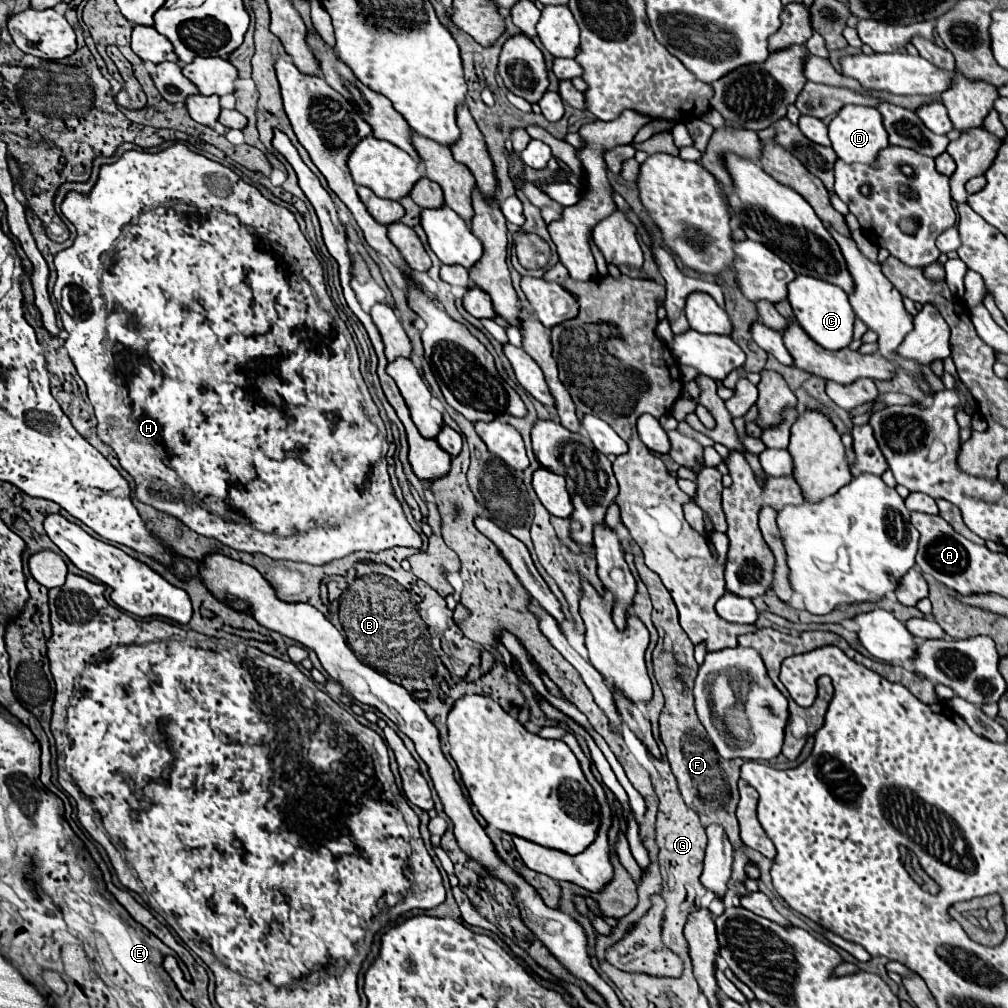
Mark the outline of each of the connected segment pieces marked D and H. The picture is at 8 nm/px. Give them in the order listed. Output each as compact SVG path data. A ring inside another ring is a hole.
M854 104L842 106L840 112L832 118L828 130L830 130L830 140L832 140L834 152L838 154L840 160L844 160L848 164L852 164L852 162L870 164L876 160L878 150L888 146L888 134L884 130L882 116L872 106L854 106Z
M176 142L166 150L160 150L154 154L142 152L142 150L128 150L114 164L104 164L100 168L98 182L90 190L90 194L82 194L74 190L66 194L62 202L62 214L76 226L74 244L58 252L54 258L54 264L58 270L58 280L54 284L54 298L58 304L58 314L62 318L64 330L68 332L64 348L70 354L80 378L88 388L88 398L94 406L94 414L98 420L98 438L116 452L120 466L134 478L136 482L134 494L140 502L150 504L156 510L166 512L170 516L176 516L178 520L182 520L182 524L186 524L196 534L214 538L240 552L260 552L276 560L282 558L282 560L294 560L294 562L306 562L306 564L326 564L326 562L344 558L356 550L380 552L394 546L420 548L422 544L420 534L410 526L404 514L402 502L394 496L394 490L390 484L388 464L386 464L388 442L386 442L386 432L382 432L384 420L380 418L378 408L360 374L360 359L353 337L334 308L333 300L326 289L321 263L312 252L298 222L294 220L294 214L288 208L264 198L256 186L246 184L238 174L234 174L230 168L222 166L220 162L190 150L182 142ZM276 242L282 244L284 248L278 246ZM138 302L142 302L142 306L146 308L134 308Z

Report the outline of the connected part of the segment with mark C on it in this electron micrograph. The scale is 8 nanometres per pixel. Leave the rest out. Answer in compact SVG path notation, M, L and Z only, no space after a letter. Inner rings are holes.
M796 274L796 278L788 284L788 300L792 304L798 324L806 330L806 334L814 342L818 342L820 346L828 350L840 350L850 344L856 314L850 308L848 294L842 288L810 278L810 276L804 276L804 274Z

